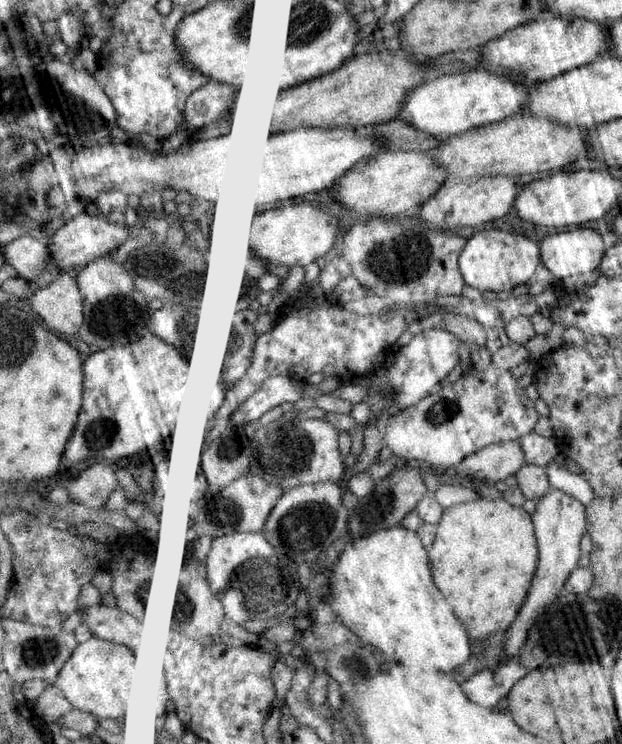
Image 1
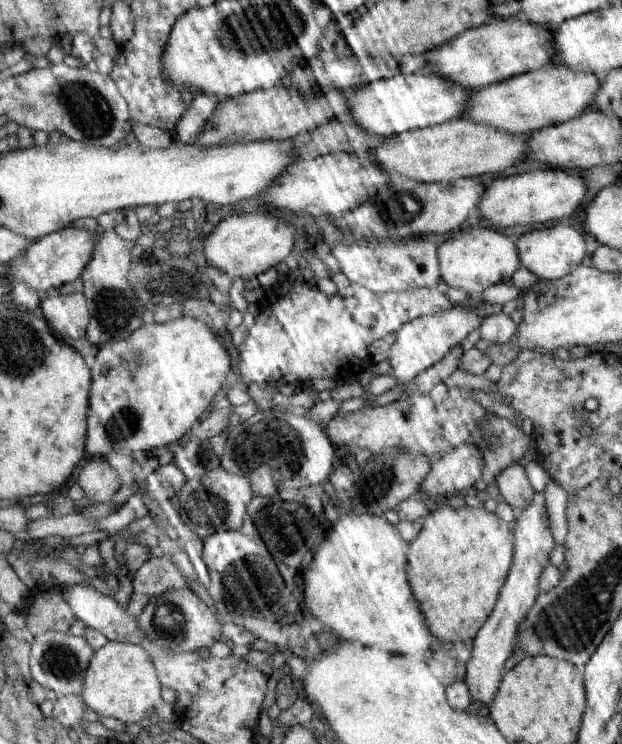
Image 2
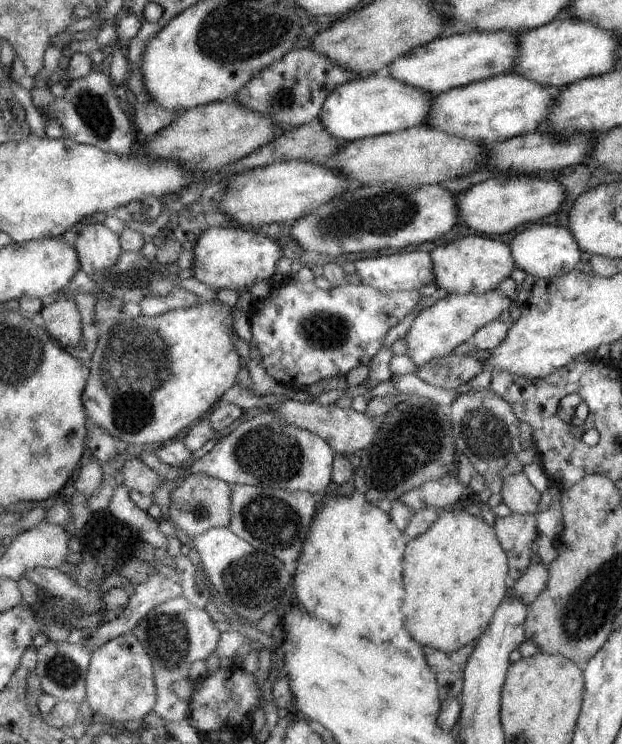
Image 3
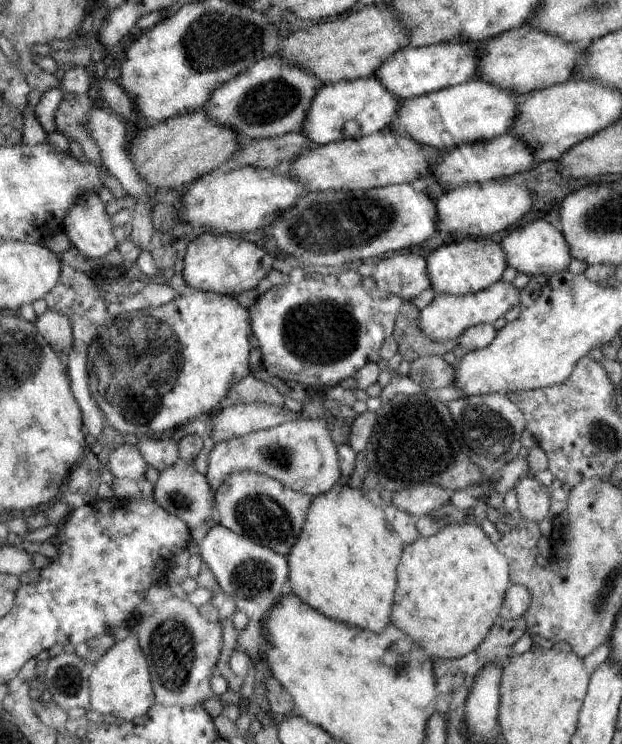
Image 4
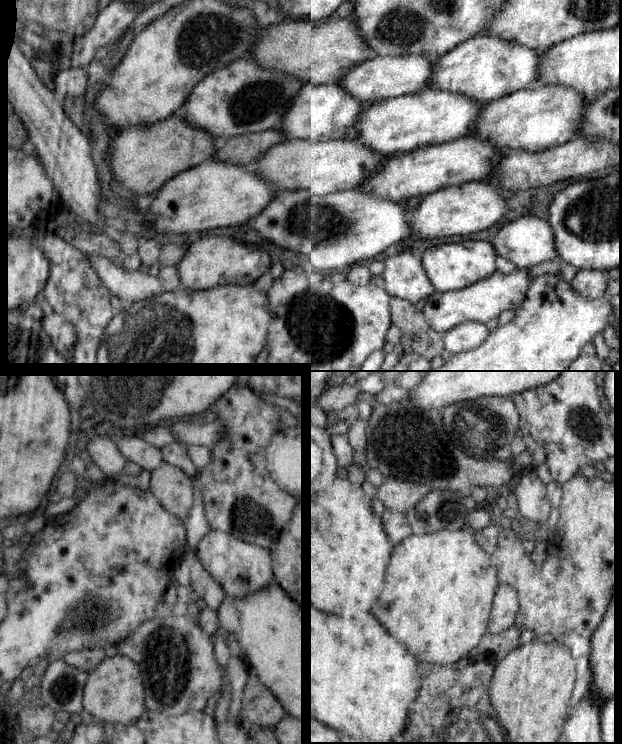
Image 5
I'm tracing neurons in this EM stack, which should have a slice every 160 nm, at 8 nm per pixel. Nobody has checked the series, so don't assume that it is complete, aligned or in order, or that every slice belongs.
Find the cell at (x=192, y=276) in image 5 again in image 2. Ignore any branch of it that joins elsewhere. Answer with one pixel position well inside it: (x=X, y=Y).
(x=243, y=246)

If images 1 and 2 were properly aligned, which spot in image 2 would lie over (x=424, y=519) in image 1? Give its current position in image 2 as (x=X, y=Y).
(x=406, y=516)

